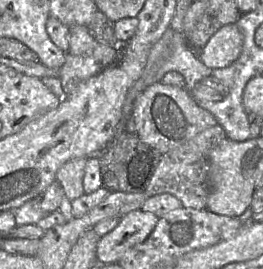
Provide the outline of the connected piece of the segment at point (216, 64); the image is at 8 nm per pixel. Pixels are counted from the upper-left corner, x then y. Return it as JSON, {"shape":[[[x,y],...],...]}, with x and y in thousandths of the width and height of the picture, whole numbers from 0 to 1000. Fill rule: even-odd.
{"shape":[[[897,89],[837,104],[753,197],[798,257],[852,253],[894,230],[920,193],[928,138]]]}

